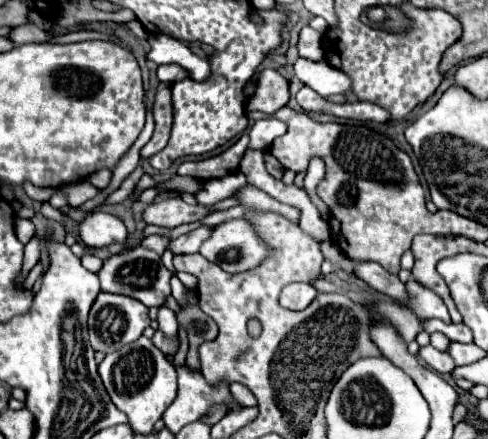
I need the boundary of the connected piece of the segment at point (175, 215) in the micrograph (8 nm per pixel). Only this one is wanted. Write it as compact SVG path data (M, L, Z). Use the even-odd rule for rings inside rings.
M172 196L172 198L166 198L158 204L150 204L144 210L144 220L146 220L146 224L174 228L180 224L200 222L208 214L212 214L216 210L232 208L234 204L236 204L236 198L224 198L212 206L204 206L204 204L186 204L180 196Z

